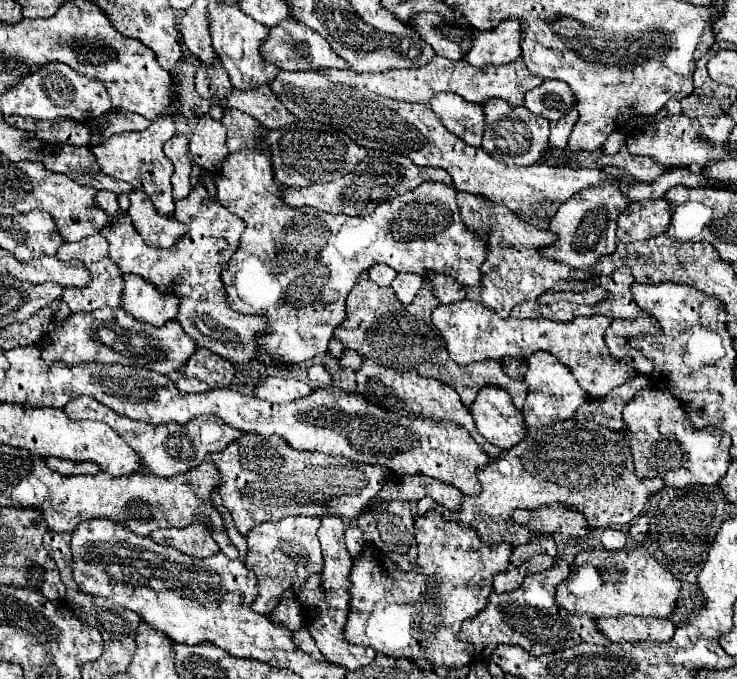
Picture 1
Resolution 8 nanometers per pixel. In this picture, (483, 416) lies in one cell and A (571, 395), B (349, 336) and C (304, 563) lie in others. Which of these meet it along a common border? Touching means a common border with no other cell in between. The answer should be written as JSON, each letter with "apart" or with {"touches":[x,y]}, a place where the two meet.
{"A":{"touches":[523,421]},"B":{"touches":[498,386]},"C":"apart"}

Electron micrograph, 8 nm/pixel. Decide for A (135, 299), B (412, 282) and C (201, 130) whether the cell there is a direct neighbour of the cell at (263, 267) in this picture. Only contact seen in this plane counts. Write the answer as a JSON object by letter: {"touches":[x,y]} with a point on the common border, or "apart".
{"A":"apart","B":{"touches":[411,272]},"C":{"touches":[222,163]}}

